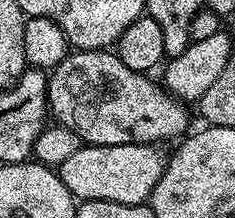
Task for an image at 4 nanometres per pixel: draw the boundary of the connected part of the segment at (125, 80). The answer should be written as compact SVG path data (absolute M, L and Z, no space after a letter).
M71 50L60 65L49 72L46 85L46 102L51 116L54 115L61 126L72 129L82 138L83 144L99 147L100 145L124 145L125 143L149 143L160 145L164 139L178 141L191 130L190 111L183 100L171 95L161 82L153 83L149 74L133 71L120 61L113 50L79 51Z

